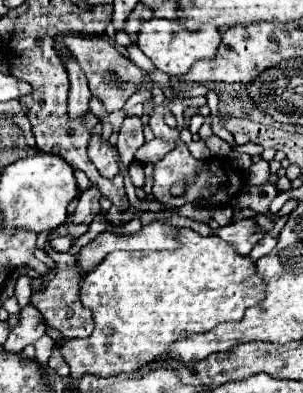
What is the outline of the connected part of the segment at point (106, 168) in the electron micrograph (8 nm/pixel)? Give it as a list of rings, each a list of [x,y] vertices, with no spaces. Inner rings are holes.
[[[92,137],[88,143],[88,157],[96,165],[96,169],[102,177],[114,177],[120,173],[120,169],[116,165],[114,145],[110,141],[104,141],[102,137]]]

